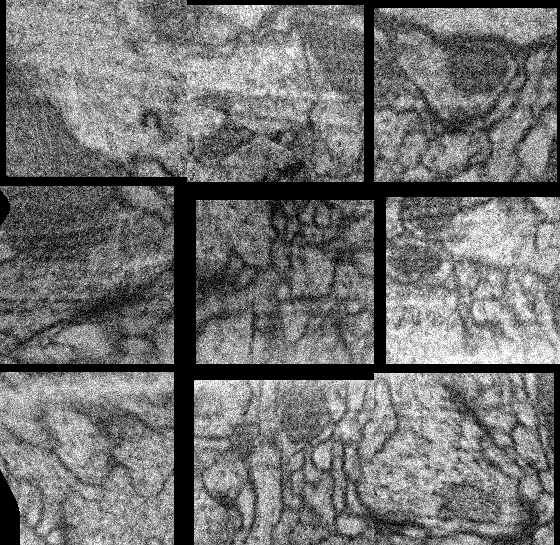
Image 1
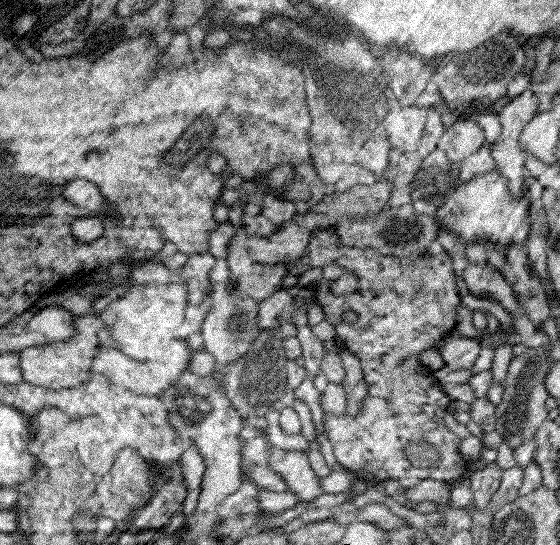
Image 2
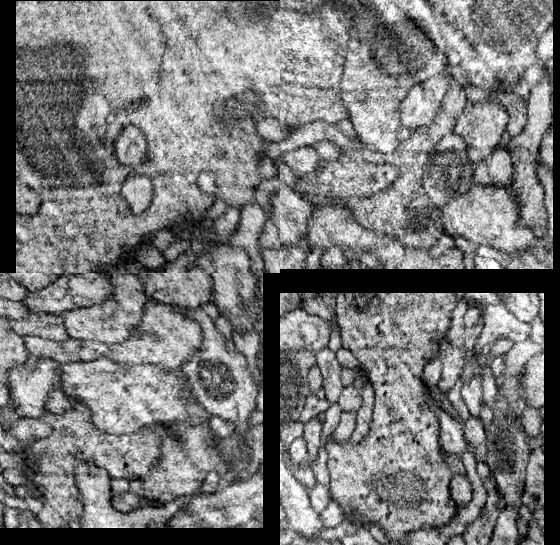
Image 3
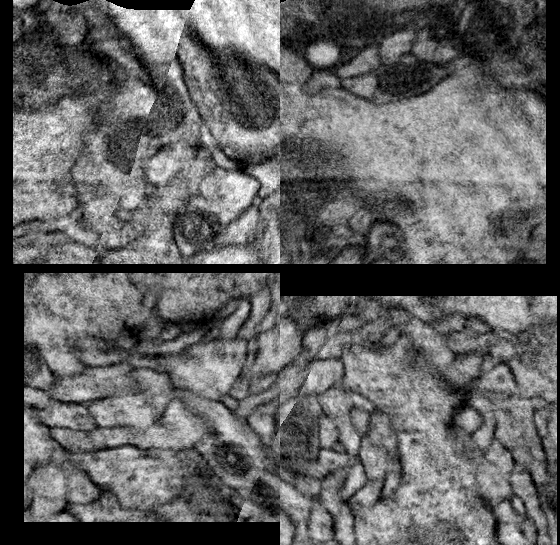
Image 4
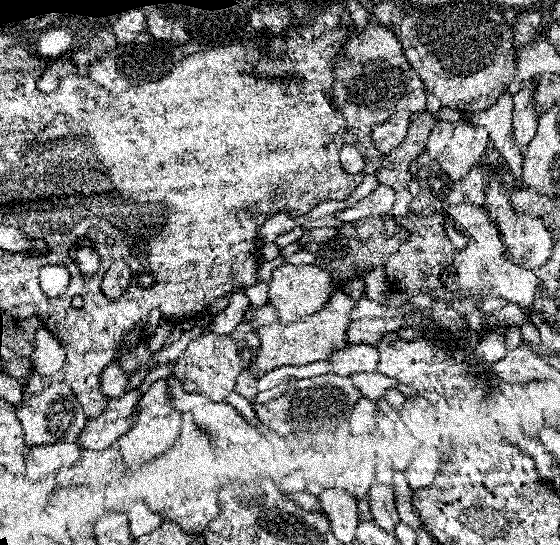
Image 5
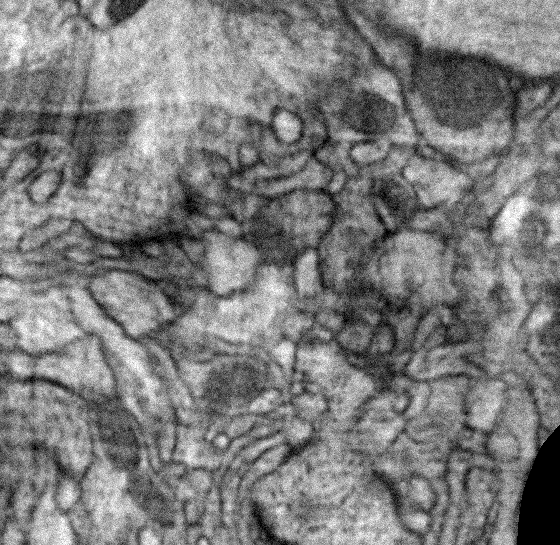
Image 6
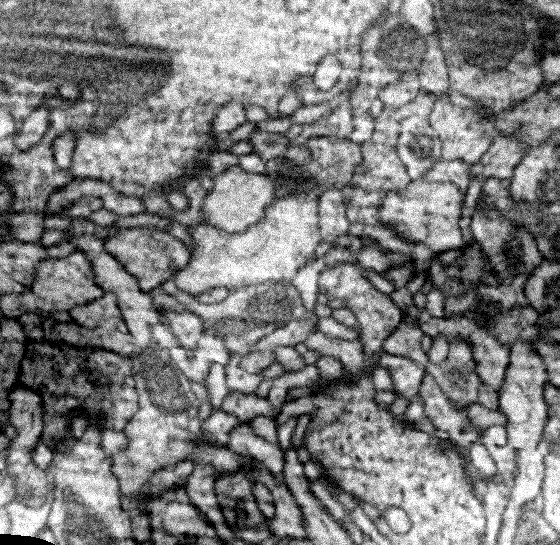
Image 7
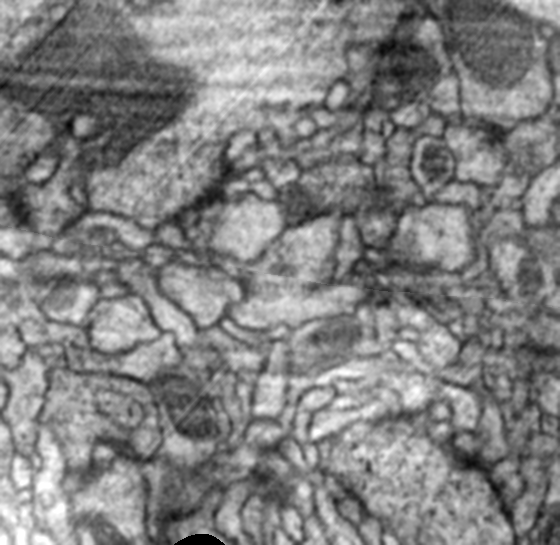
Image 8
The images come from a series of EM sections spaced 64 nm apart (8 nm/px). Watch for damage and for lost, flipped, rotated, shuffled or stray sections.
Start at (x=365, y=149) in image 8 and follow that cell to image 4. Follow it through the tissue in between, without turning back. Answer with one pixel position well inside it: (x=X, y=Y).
(x=130, y=149)

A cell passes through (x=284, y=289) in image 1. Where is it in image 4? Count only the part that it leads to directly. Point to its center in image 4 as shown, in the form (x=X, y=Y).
(x=268, y=322)

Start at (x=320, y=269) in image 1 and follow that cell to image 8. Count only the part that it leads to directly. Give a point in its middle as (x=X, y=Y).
(x=244, y=227)

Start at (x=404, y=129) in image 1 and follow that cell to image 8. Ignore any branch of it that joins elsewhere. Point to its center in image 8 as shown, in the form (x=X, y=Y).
(x=410, y=113)

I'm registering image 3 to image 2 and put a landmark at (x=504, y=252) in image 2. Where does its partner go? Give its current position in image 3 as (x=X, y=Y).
(x=514, y=252)

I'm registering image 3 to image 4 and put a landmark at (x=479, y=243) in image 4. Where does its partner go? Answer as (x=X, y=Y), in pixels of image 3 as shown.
(x=207, y=133)

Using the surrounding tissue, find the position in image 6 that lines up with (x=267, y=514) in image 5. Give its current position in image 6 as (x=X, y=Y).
(x=137, y=481)

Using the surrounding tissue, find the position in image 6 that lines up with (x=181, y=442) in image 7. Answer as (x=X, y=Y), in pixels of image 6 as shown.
(x=133, y=496)

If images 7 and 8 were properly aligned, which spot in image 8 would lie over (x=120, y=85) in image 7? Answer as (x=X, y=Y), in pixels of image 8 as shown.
(x=131, y=116)

